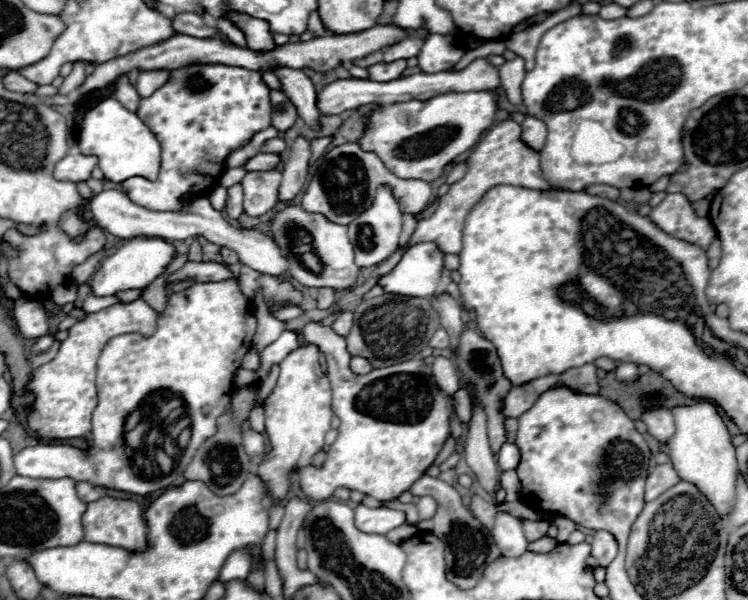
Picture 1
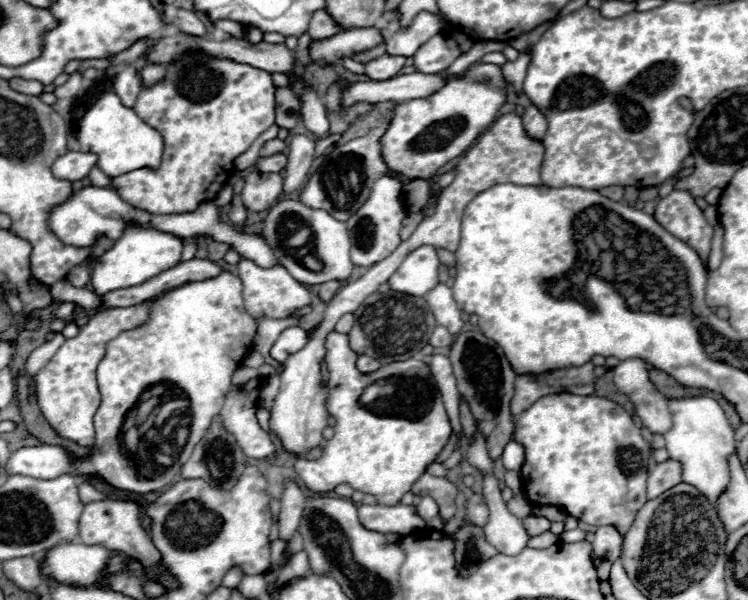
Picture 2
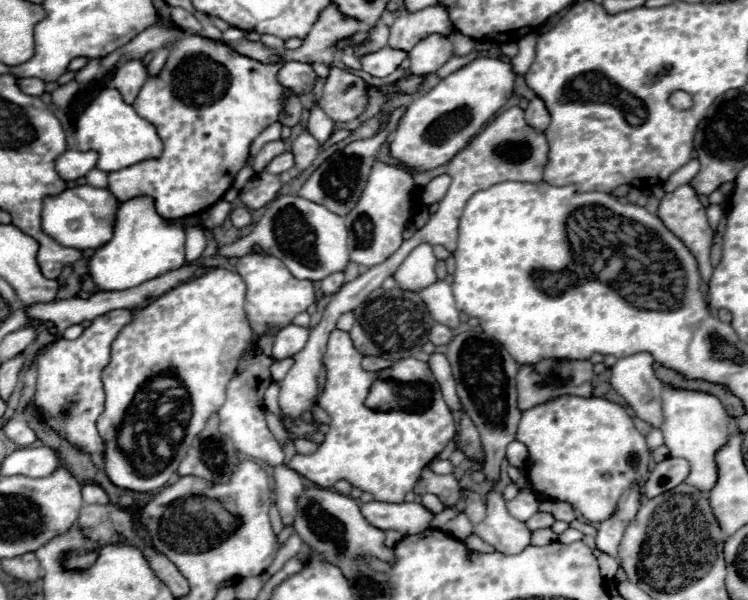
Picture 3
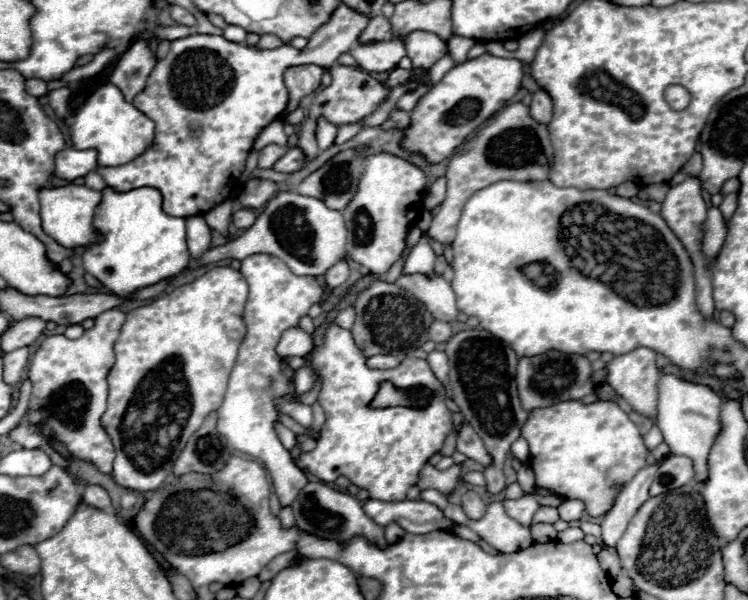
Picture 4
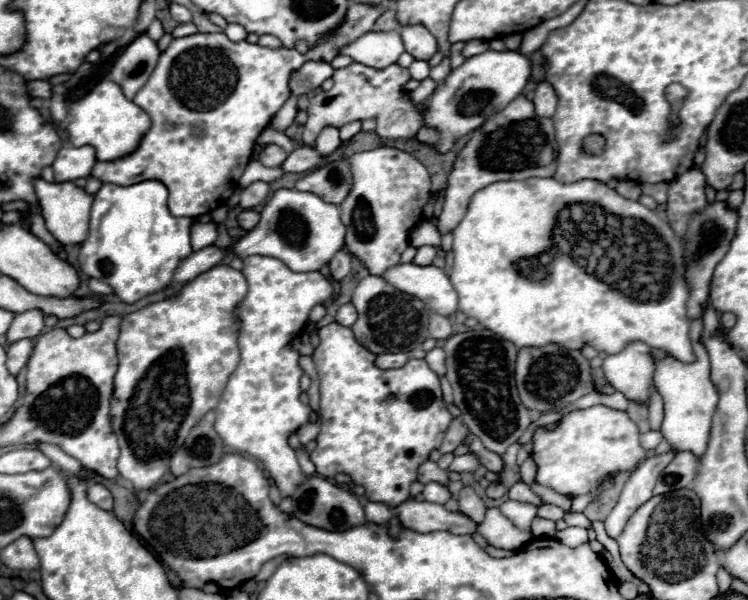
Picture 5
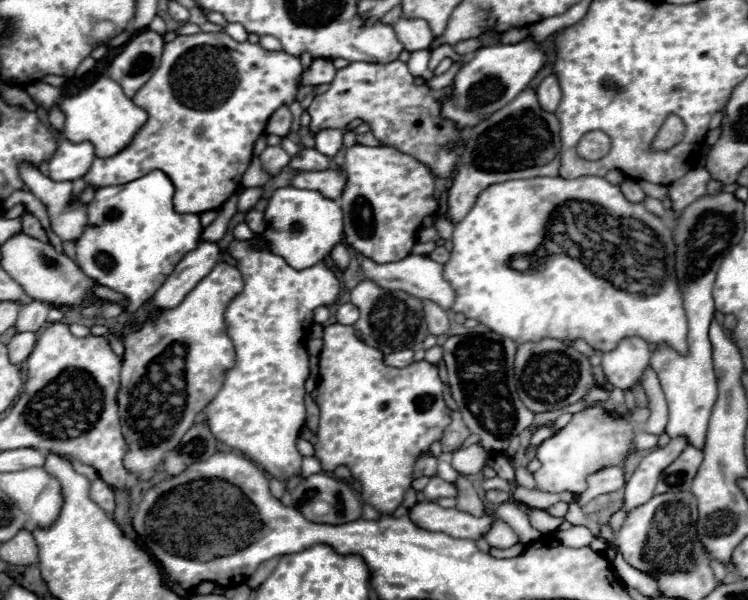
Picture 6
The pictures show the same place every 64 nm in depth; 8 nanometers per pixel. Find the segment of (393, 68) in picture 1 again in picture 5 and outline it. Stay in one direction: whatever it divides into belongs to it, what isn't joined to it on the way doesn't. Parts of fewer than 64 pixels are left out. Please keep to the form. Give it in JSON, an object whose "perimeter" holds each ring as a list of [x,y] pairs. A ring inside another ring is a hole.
{"perimeter":[[[396,30],[366,32],[354,42],[340,48],[340,54],[350,56],[354,62],[372,68],[386,68],[394,64],[402,52],[404,52],[404,44]]]}

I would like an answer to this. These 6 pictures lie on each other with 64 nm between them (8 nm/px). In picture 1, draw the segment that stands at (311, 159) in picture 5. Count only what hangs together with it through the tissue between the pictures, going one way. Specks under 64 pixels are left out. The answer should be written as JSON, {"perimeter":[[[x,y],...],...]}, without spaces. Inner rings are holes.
{"perimeter":[[[256,154],[248,160],[246,170],[274,170],[280,164],[280,154]]]}

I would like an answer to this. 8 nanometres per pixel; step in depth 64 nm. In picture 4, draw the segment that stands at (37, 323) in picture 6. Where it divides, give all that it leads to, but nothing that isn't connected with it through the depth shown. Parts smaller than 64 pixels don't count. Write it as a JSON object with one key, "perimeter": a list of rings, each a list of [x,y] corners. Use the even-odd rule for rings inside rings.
{"perimeter":[[[28,316],[24,320],[16,320],[4,334],[2,334],[2,352],[12,352],[22,346],[30,346],[46,328],[46,322]]]}

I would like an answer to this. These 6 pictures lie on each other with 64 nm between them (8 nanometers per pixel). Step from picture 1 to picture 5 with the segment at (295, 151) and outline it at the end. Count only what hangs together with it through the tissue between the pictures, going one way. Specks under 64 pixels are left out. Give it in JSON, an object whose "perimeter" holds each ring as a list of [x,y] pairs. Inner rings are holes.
{"perimeter":[[[352,62],[346,68],[340,68],[332,76],[334,86],[328,92],[318,92],[308,106],[308,122],[304,124],[302,140],[306,146],[314,146],[316,136],[322,128],[334,126],[342,128],[354,120],[374,118],[374,132],[386,140],[416,140],[420,128],[424,128],[424,104],[416,104],[410,94],[404,90],[404,84],[410,80],[408,68],[400,64],[390,64],[388,68],[368,68],[360,62]]]}

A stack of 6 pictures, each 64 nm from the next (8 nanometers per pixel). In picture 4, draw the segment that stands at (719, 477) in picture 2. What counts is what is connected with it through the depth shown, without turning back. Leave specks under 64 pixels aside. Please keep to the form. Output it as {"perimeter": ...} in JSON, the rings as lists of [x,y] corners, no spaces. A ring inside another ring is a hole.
{"perimeter":[[[660,372],[658,378],[658,416],[656,426],[660,428],[664,442],[672,454],[684,454],[694,460],[698,480],[706,480],[708,452],[720,432],[720,396],[706,384],[690,382],[680,374]]]}

